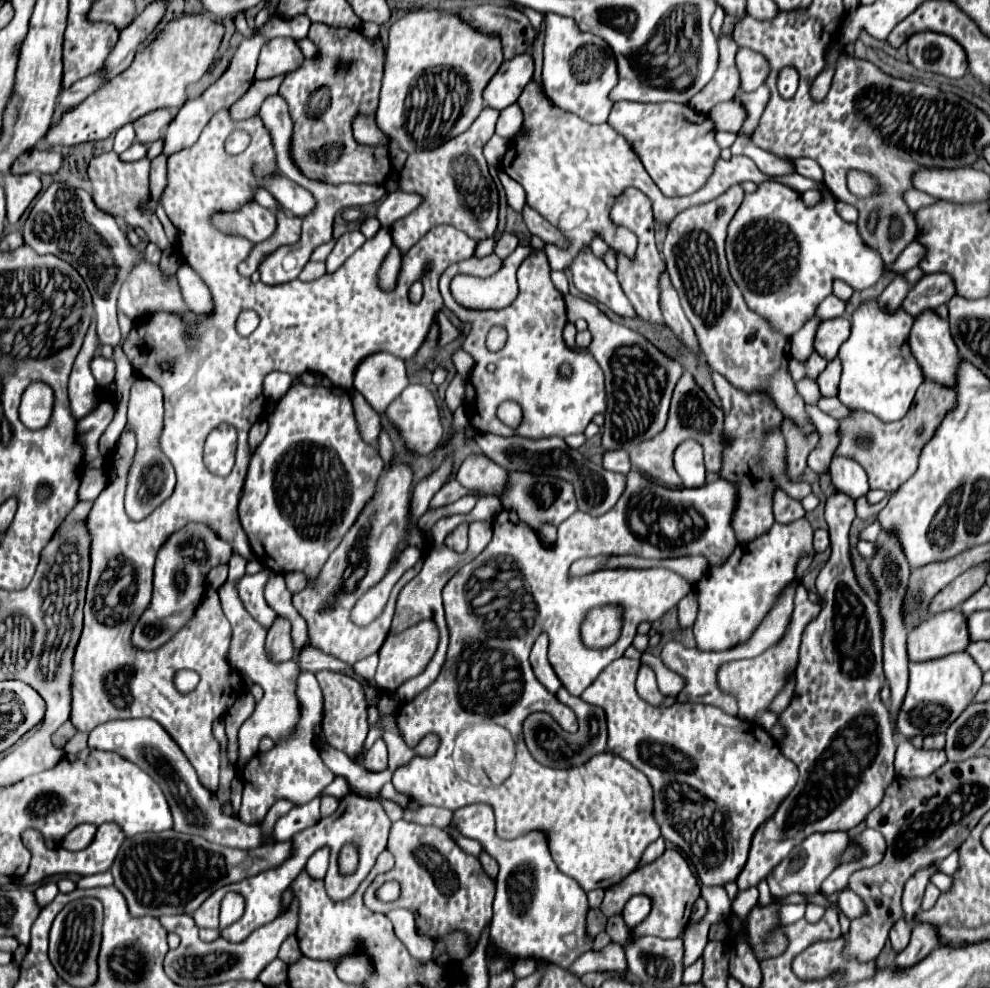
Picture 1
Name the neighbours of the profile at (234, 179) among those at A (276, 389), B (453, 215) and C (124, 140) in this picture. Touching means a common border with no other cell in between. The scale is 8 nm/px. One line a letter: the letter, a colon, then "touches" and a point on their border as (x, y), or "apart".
A: touches (262, 388)
B: touches (442, 224)
C: apart

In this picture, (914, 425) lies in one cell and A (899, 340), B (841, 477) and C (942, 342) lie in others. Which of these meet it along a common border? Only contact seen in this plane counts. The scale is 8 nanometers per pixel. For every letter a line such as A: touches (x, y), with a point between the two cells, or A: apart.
A: touches (894, 420)
B: touches (860, 465)
C: touches (939, 383)

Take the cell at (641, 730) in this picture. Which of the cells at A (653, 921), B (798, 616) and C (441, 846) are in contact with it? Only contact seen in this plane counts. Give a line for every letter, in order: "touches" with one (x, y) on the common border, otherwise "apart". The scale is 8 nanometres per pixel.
A: touches (689, 864)
B: touches (744, 719)
C: apart

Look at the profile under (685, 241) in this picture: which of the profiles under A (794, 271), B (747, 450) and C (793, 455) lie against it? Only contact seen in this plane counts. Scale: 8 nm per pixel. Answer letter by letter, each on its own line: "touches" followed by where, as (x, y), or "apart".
A: touches (736, 282)
B: touches (749, 391)
C: touches (797, 424)

